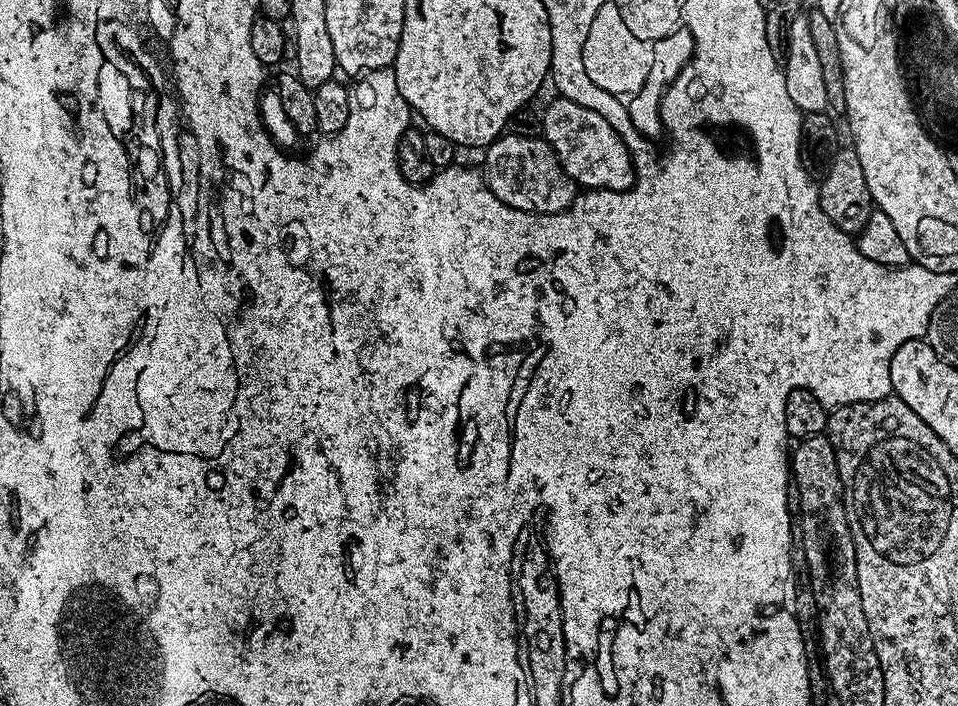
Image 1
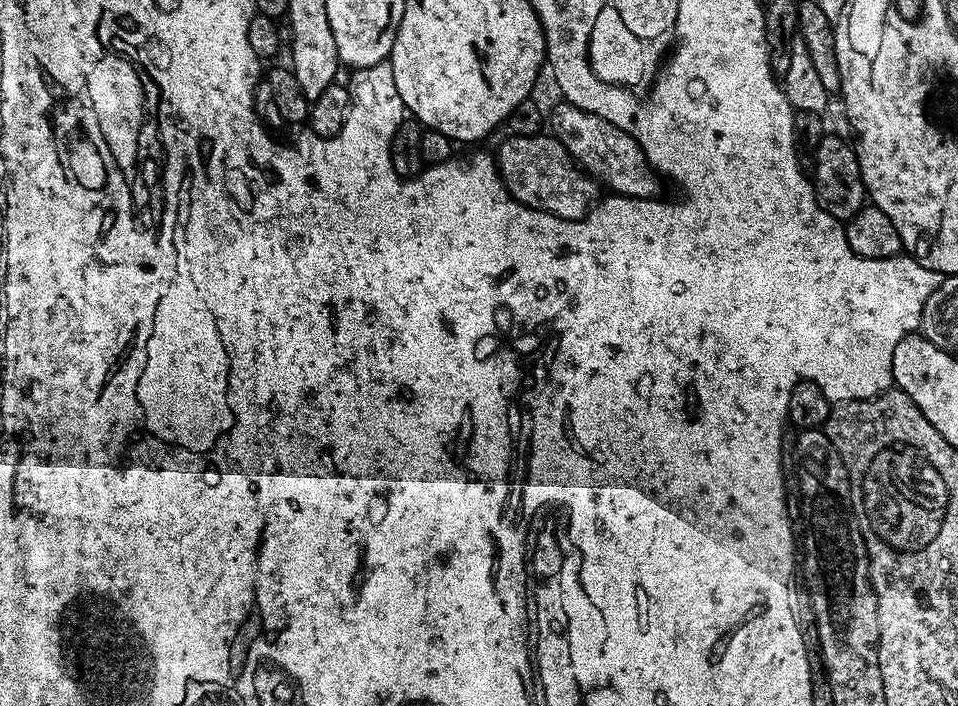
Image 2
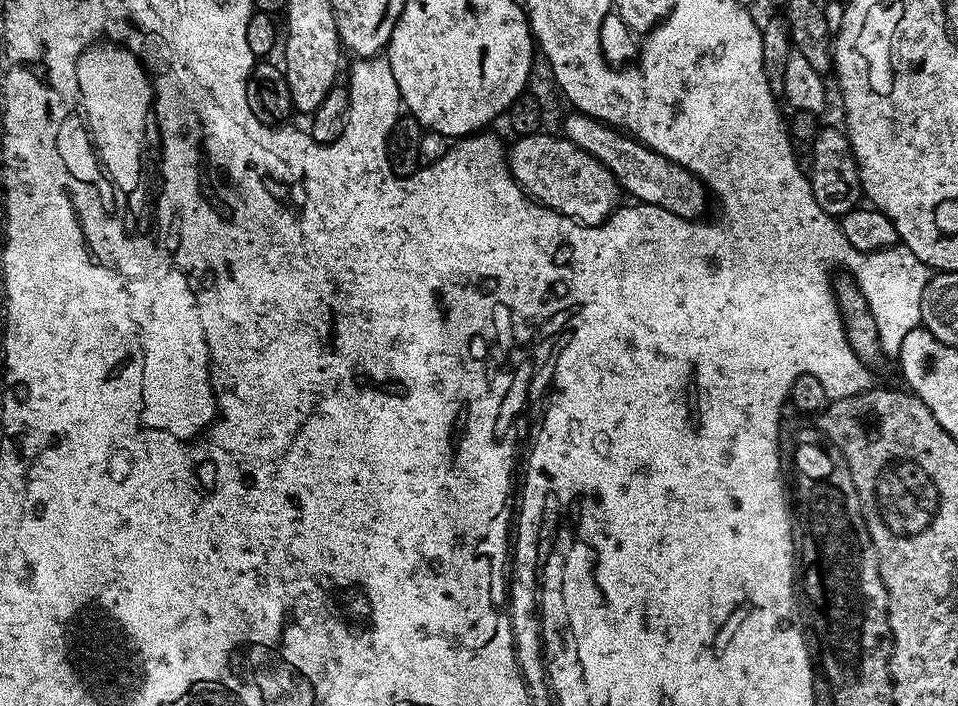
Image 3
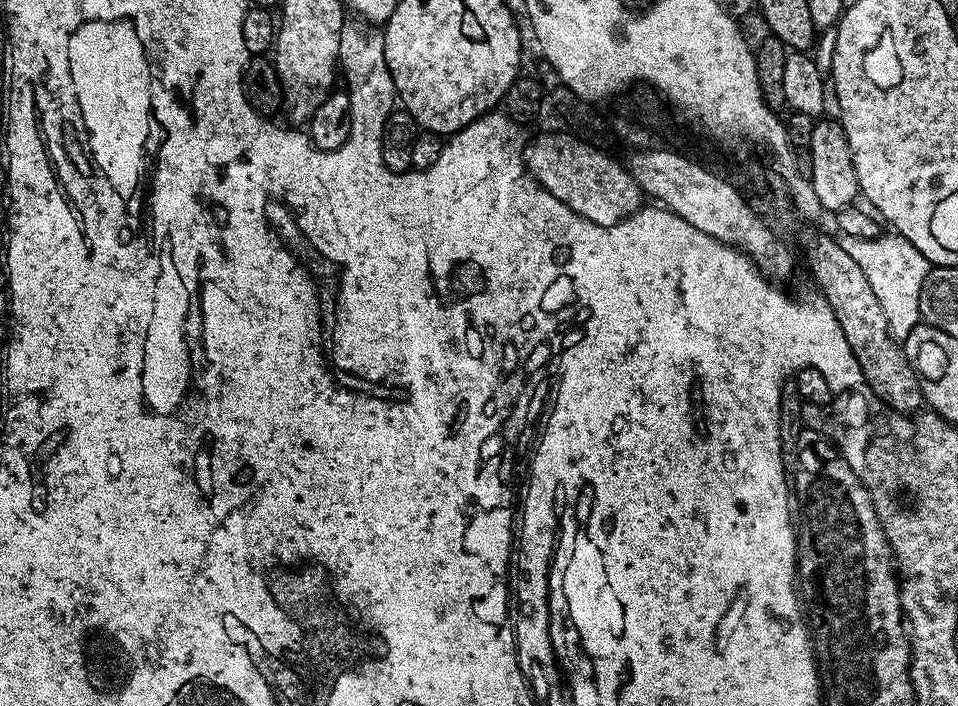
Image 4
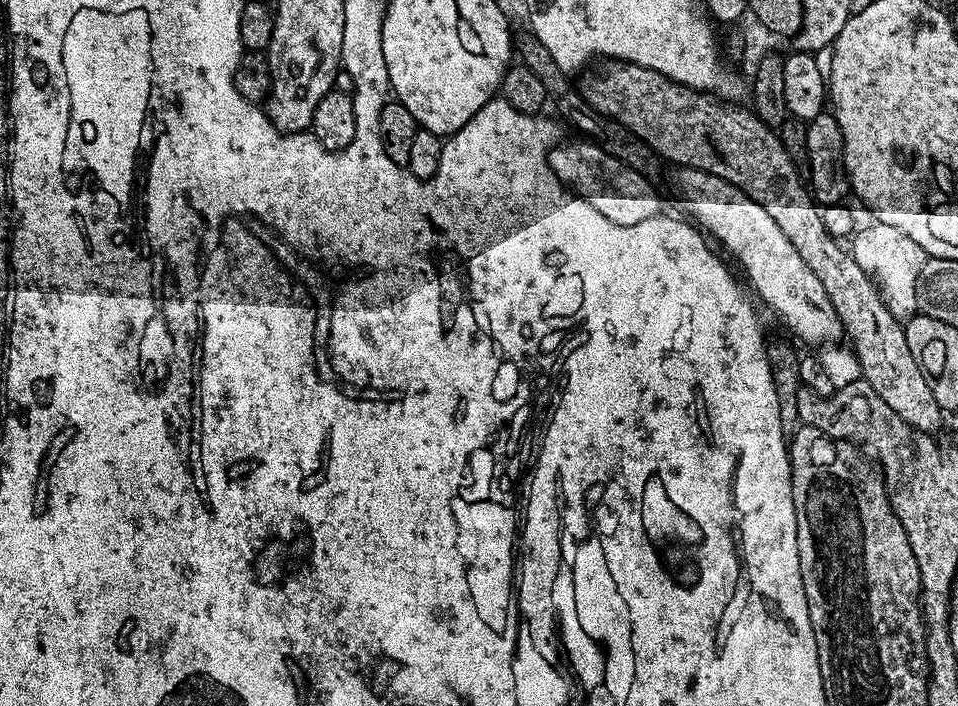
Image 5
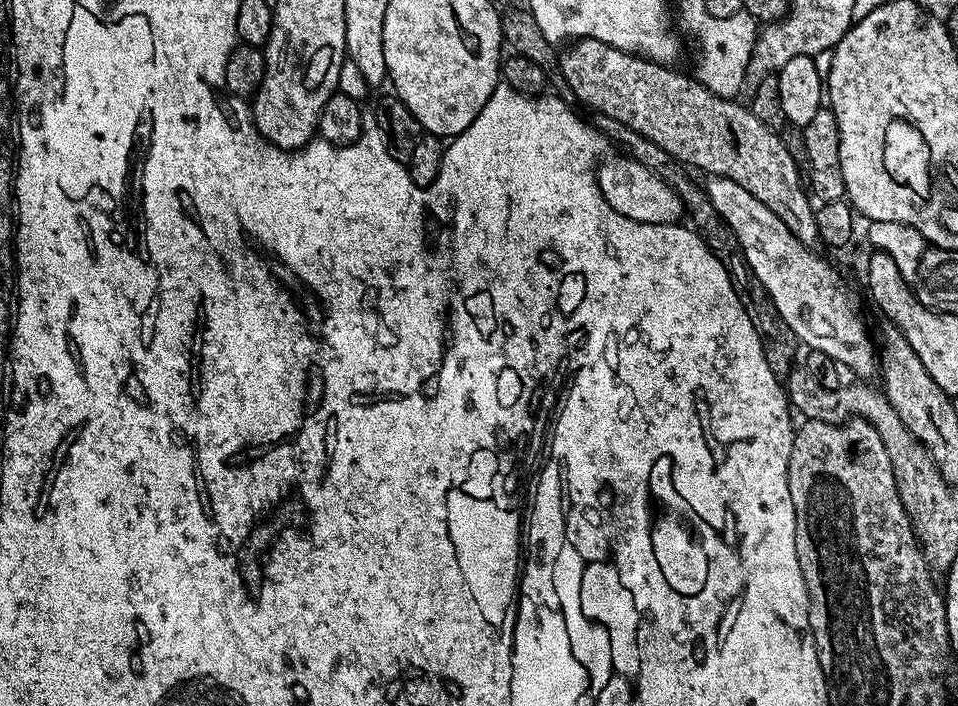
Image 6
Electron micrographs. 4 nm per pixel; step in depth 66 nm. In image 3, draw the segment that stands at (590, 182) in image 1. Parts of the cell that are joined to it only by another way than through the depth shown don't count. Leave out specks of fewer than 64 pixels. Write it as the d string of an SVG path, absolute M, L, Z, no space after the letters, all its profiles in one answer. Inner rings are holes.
M572 110L569 113L564 120L562 135L574 142L576 148L586 150L598 158L598 162L602 162L614 174L621 189L633 196L633 201L651 204L654 208L665 208L687 220L695 220L703 213L700 211L710 201L710 193L701 177L583 110Z

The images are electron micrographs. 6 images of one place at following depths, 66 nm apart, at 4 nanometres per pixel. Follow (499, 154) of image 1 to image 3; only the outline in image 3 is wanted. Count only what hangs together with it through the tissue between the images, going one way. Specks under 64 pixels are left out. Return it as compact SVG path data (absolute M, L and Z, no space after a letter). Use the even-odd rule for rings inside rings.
M547 130L532 132L529 136L522 136L513 141L513 144L510 144L510 151L507 153L512 179L536 203L544 204L548 208L553 208L555 212L569 216L578 224L602 224L616 211L621 203L621 186L614 178L614 174L602 162L598 162L598 158L594 158L586 150L576 148L574 142L570 142L564 135L551 136Z

